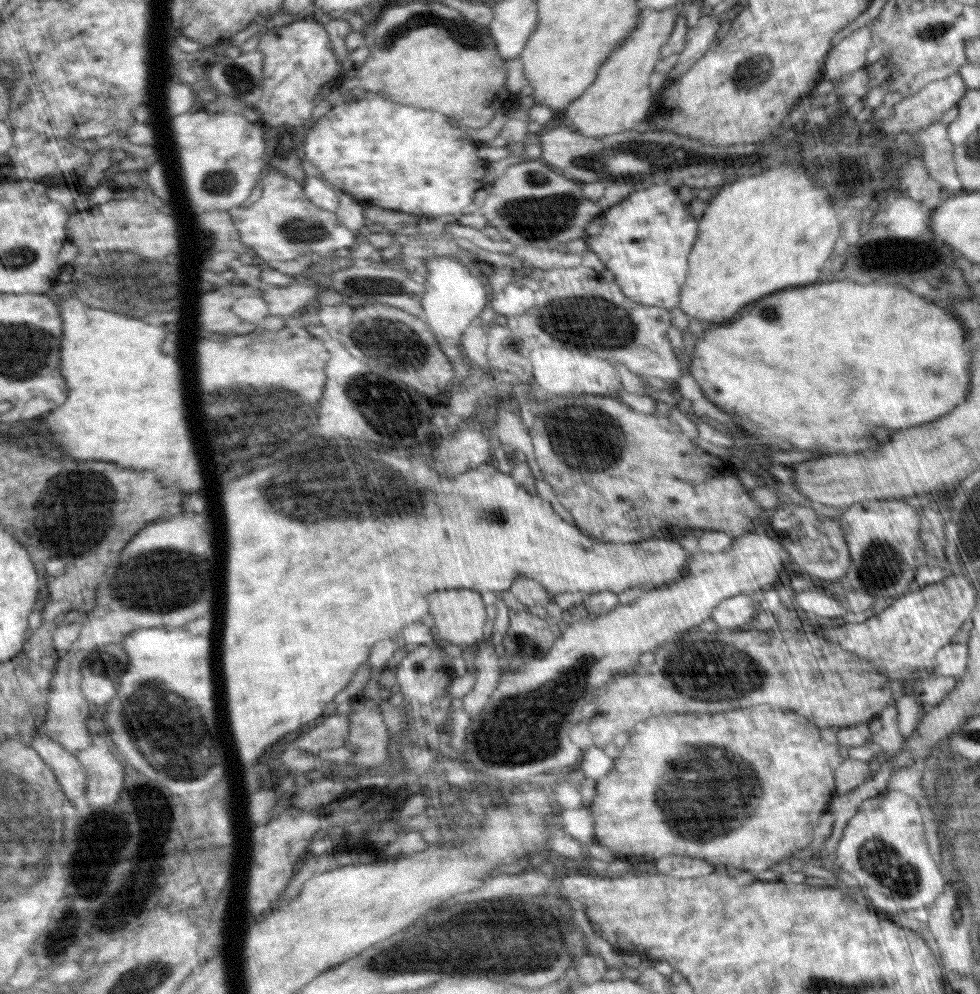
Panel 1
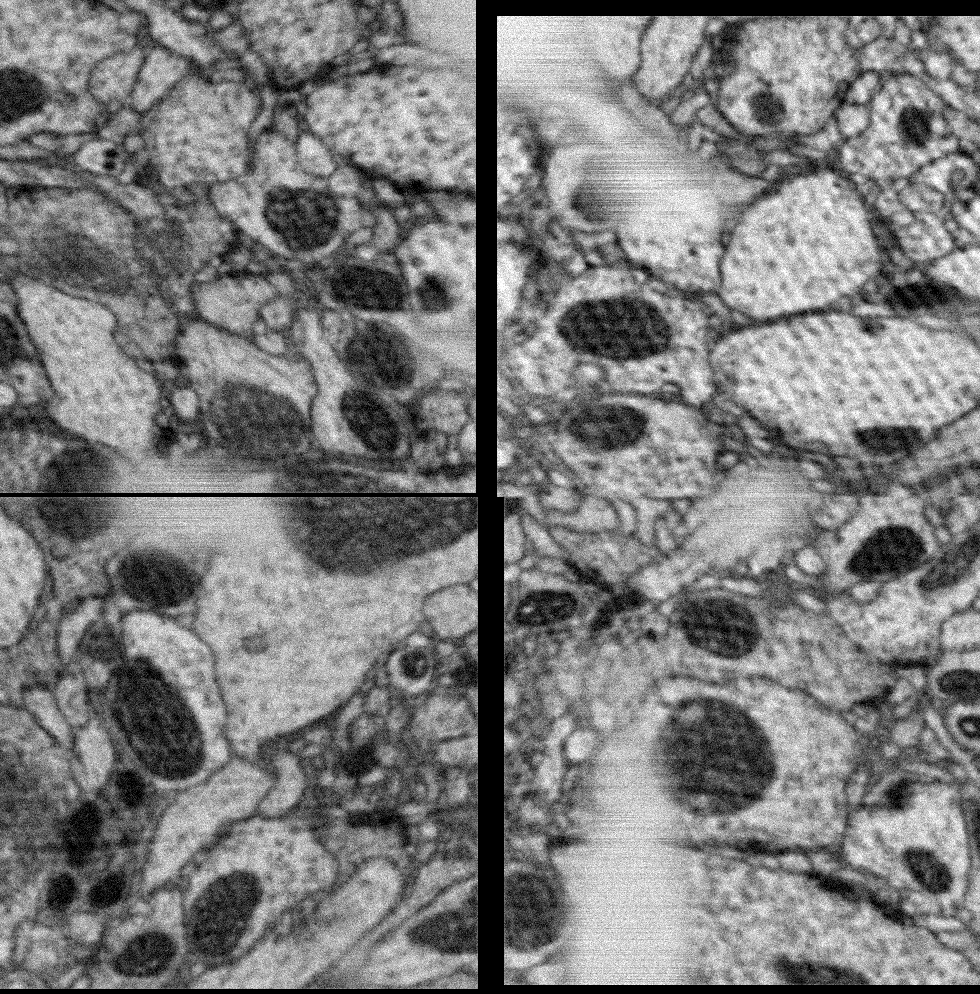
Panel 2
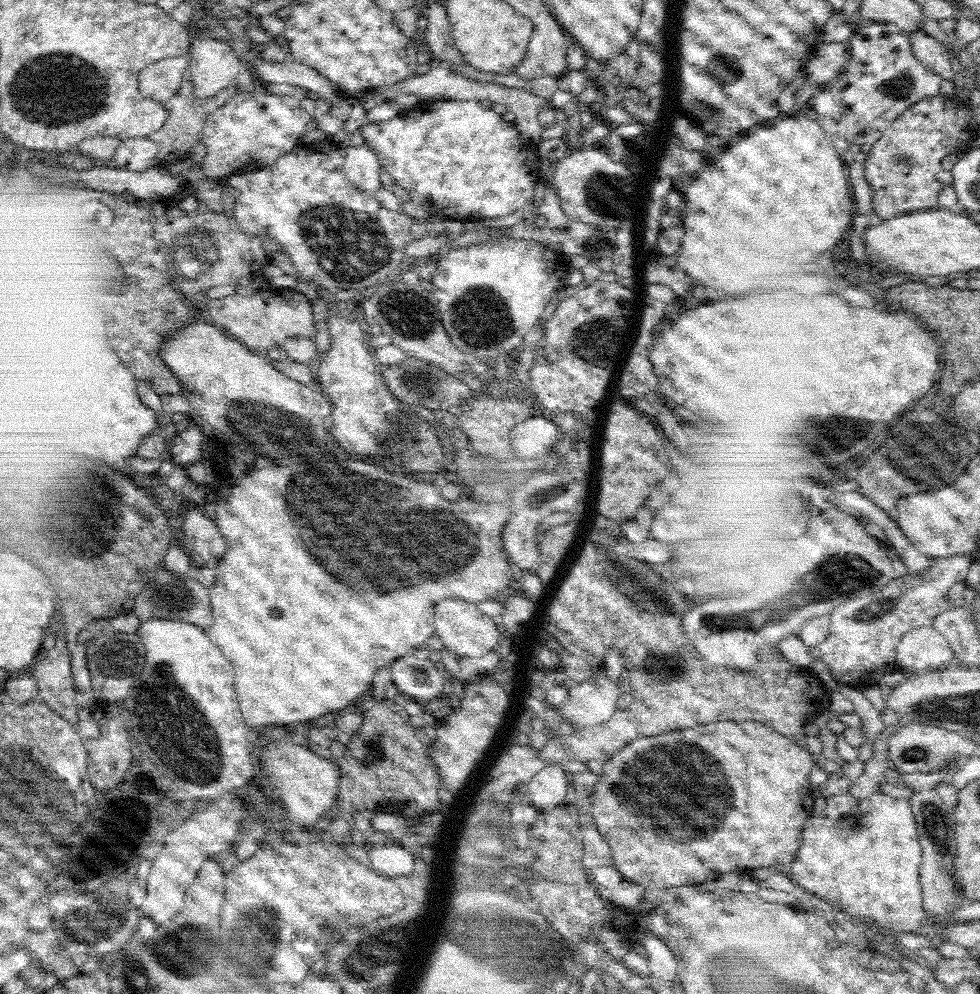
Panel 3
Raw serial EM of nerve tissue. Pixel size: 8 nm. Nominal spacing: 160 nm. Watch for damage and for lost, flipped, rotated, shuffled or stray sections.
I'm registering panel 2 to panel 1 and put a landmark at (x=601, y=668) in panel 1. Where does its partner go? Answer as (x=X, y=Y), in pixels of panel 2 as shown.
(x=627, y=613)

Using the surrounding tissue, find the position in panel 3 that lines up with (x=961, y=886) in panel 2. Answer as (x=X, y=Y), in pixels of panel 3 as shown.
(x=920, y=903)

